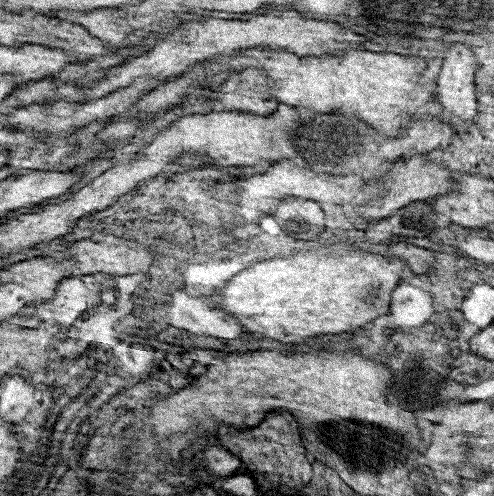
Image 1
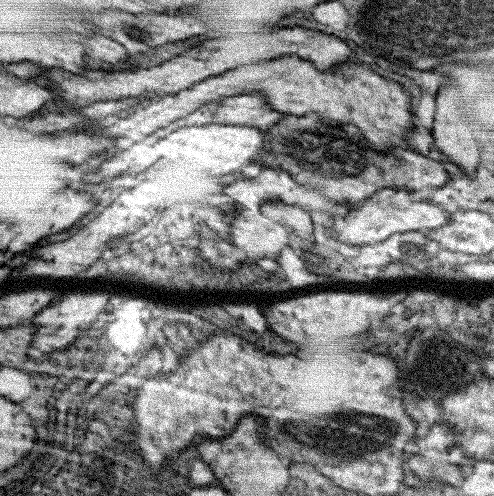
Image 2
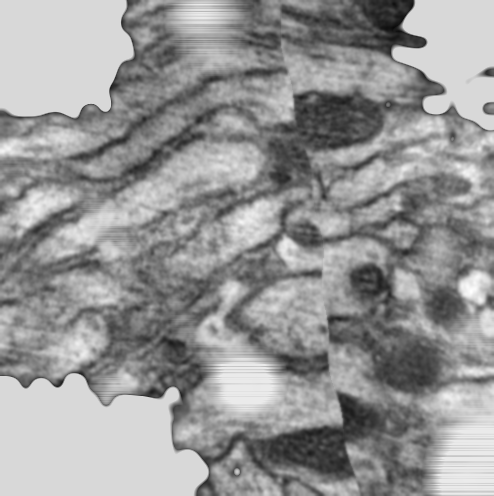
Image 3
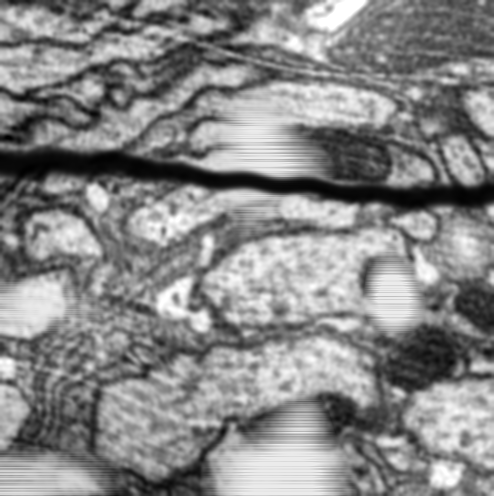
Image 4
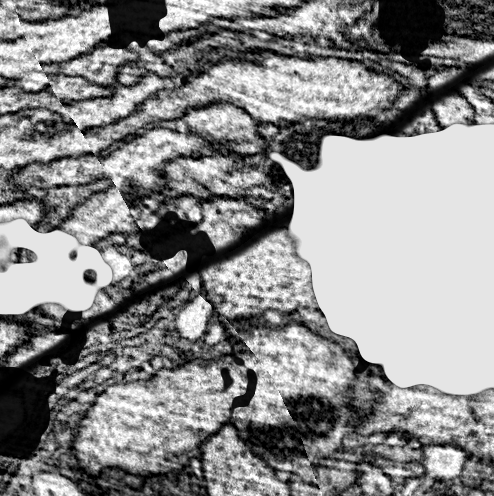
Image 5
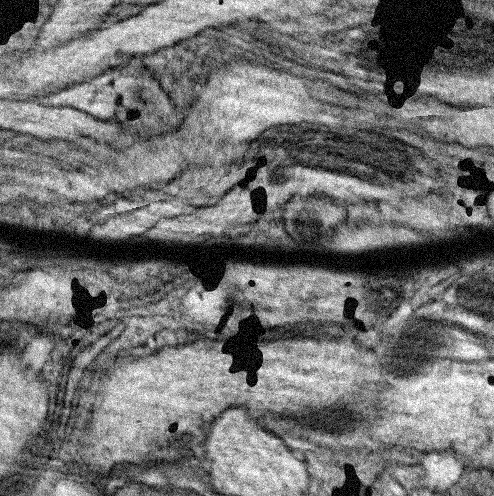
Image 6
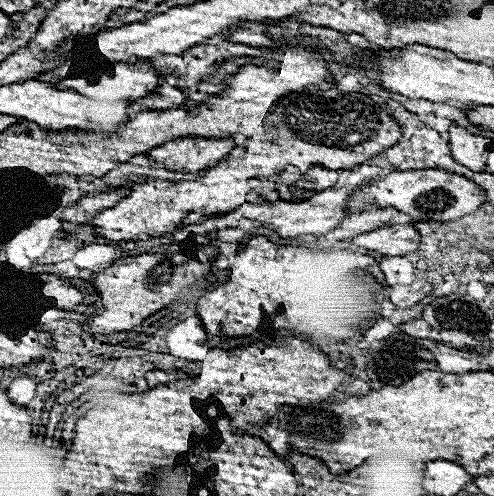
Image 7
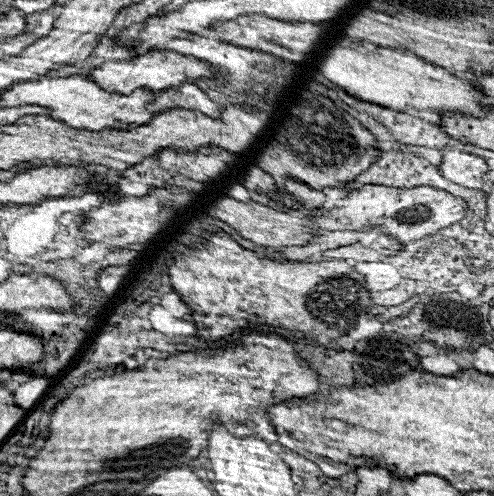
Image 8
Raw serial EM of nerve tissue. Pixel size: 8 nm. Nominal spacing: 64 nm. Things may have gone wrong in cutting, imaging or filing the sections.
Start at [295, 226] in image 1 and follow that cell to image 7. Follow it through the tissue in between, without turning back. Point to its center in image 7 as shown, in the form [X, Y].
[292, 186]

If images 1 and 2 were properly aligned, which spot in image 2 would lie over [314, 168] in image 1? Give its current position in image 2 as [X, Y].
[306, 175]

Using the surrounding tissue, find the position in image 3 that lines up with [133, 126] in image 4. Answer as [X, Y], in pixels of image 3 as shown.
[144, 115]

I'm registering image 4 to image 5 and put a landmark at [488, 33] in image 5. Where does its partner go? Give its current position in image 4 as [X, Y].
[476, 48]

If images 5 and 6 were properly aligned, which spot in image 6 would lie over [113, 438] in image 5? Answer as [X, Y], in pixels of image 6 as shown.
[124, 431]

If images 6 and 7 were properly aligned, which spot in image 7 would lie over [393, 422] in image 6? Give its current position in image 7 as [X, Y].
[389, 430]

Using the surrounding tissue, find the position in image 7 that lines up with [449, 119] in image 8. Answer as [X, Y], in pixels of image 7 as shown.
[457, 104]

